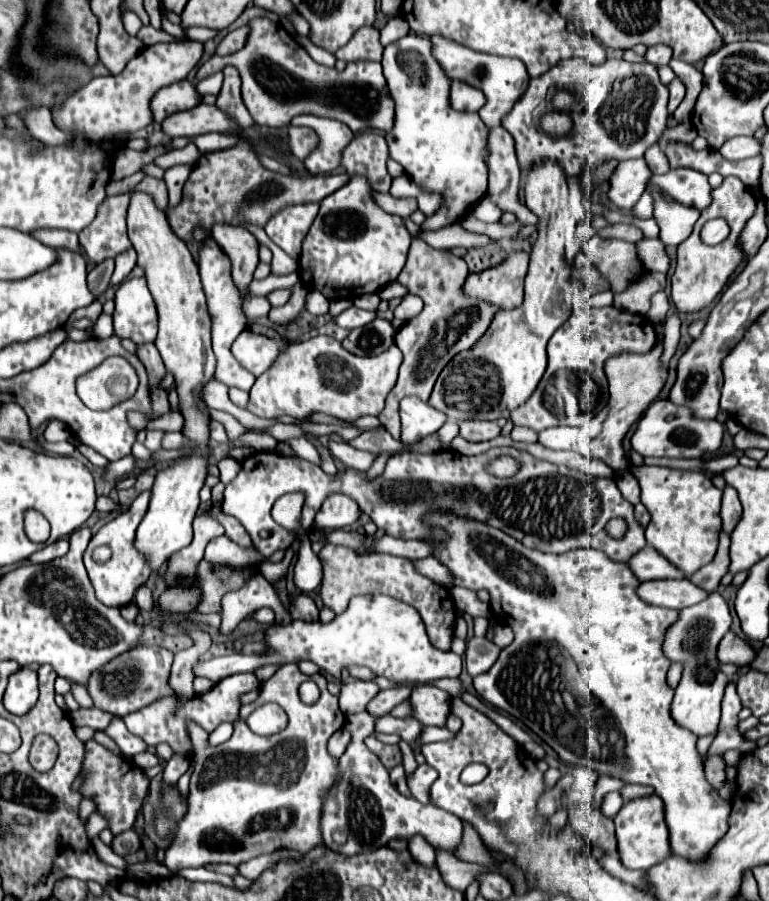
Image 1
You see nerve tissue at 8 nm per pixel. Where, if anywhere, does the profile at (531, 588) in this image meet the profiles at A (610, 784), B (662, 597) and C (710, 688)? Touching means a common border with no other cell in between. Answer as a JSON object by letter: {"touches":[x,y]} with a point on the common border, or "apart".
{"A":{"touches":[615,777]},"B":{"touches":[651,604]},"C":{"touches":[676,722]}}

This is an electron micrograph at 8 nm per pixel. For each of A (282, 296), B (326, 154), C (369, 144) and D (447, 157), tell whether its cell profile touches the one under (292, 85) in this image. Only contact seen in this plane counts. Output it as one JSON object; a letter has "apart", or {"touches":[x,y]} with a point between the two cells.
{"A":"apart","B":{"touches":[330,118]},"C":{"touches":[369,131]},"D":{"touches":[390,96]}}

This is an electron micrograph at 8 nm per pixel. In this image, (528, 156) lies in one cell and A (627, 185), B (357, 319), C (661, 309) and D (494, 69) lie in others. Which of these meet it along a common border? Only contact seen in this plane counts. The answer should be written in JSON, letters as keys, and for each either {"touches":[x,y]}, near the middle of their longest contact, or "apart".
{"A":{"touches":[631,158]},"B":"apart","C":"apart","D":{"touches":[516,101]}}

